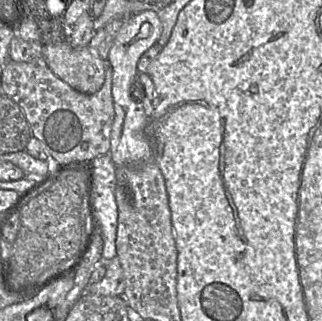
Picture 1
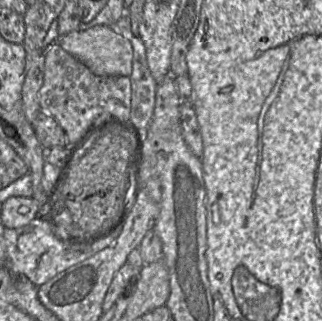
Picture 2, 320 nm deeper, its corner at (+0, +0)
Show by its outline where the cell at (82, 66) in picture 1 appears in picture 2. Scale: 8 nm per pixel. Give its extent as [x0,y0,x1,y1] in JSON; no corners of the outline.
[55,25,132,77]

